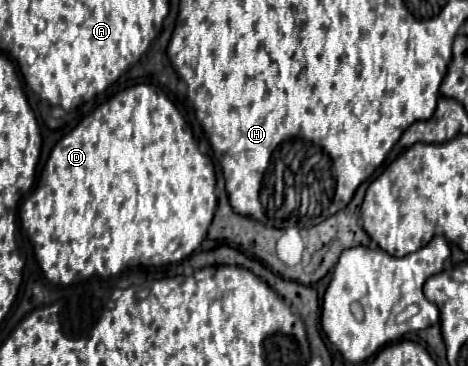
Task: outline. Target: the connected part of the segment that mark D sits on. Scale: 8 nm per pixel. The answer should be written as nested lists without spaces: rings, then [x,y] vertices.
[[[138,84],[132,88],[126,88],[124,92],[116,94],[110,98],[110,102],[98,106],[90,116],[86,116],[68,136],[64,136],[54,150],[50,152],[46,166],[39,177],[34,191],[28,196],[28,200],[20,208],[20,222],[22,228],[26,230],[28,236],[32,236],[32,246],[38,256],[40,268],[44,270],[48,282],[52,284],[76,284],[82,280],[88,280],[92,276],[116,276],[126,268],[136,268],[136,266],[164,266],[164,264],[174,264],[184,258],[188,258],[206,238],[208,226],[212,224],[214,210],[216,210],[216,176],[212,160],[202,154],[198,144],[194,139],[192,130],[176,110],[176,106],[168,100],[168,96],[158,88],[158,86],[148,86],[148,84]]]

